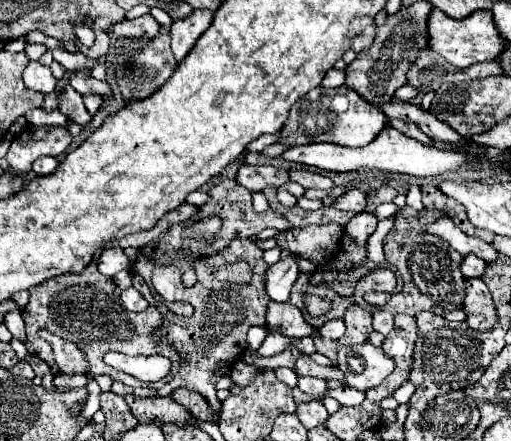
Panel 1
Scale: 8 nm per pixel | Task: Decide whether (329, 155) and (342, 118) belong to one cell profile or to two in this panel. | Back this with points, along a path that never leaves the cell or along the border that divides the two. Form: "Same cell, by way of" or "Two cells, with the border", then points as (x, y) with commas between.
Two cells, with the border (288, 147), (300, 147), (300, 145), (314, 143), (331, 143), (349, 148), (362, 148), (373, 142), (377, 134), (389, 124)

